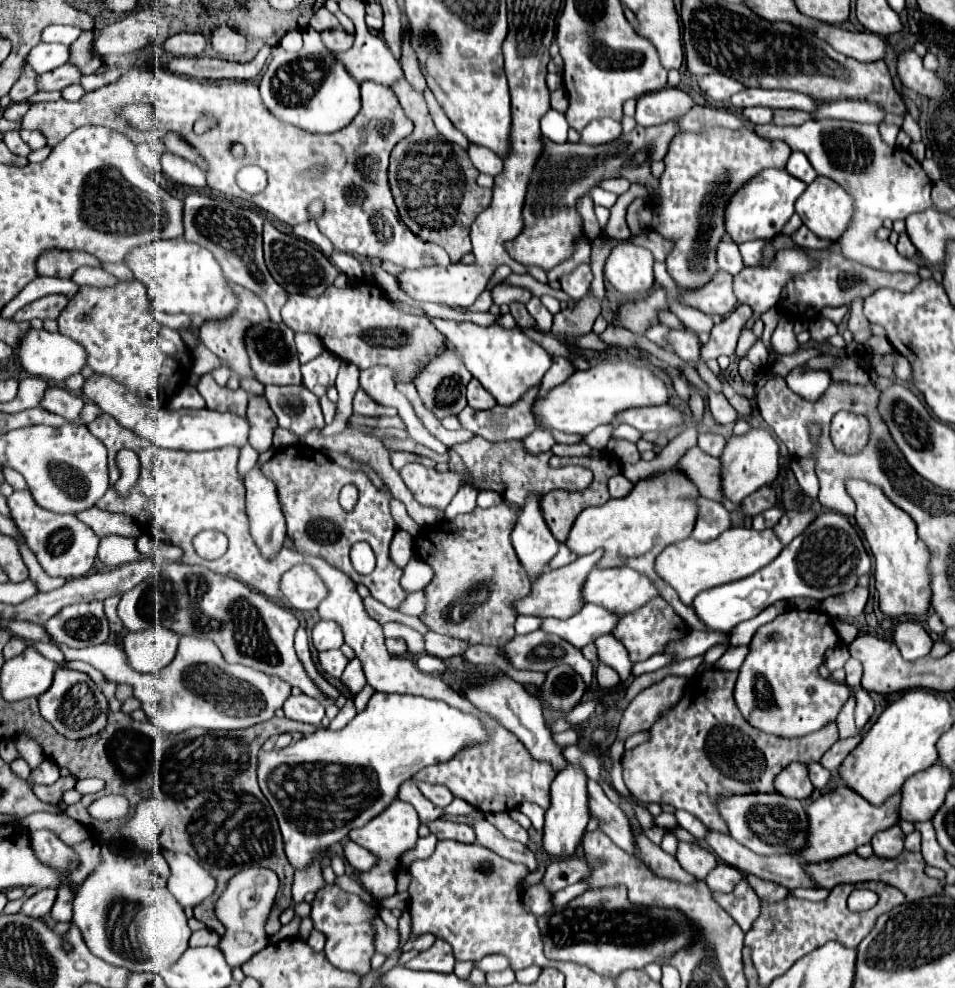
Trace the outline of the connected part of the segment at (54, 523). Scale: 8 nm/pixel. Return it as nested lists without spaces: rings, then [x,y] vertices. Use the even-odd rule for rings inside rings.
[[[13,491],[7,503],[9,503],[11,515],[17,527],[27,539],[29,549],[35,553],[35,557],[39,559],[41,567],[45,569],[49,577],[75,579],[75,577],[83,577],[89,573],[89,569],[93,567],[95,555],[97,555],[99,539],[85,523],[81,523],[75,515],[57,515],[53,511],[39,507],[31,499],[29,491]]]

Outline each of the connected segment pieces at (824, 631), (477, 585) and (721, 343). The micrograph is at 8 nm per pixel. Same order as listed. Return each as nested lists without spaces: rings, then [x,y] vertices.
[[[791,609],[757,629],[735,685],[735,703],[751,727],[795,739],[837,719],[849,699],[849,689],[831,679],[821,679],[817,673],[825,651],[839,643],[839,635],[831,625],[833,619],[823,611]]]
[[[499,503],[489,509],[475,507],[471,515],[457,515],[455,521],[427,525],[419,531],[423,535],[415,539],[415,553],[423,561],[427,561],[435,571],[433,581],[427,585],[427,607],[421,615],[421,621],[431,631],[447,635],[447,637],[455,637],[455,639],[465,639],[469,645],[475,645],[475,643],[505,645],[509,639],[515,637],[513,623],[515,623],[517,611],[513,603],[523,599],[531,591],[529,579],[509,539],[515,521],[517,521],[517,511],[507,507],[505,503]]]
[[[739,305],[737,311],[733,311],[719,325],[715,325],[711,331],[709,343],[701,347],[703,361],[717,359],[719,355],[731,357],[735,353],[735,345],[737,345],[741,327],[751,319],[751,315],[753,315],[753,309],[749,305]]]

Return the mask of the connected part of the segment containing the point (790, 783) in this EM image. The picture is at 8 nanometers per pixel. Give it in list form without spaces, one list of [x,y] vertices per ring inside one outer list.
[[[789,763],[775,781],[775,789],[793,799],[809,799],[813,793],[813,785],[809,781],[809,765],[807,763]]]

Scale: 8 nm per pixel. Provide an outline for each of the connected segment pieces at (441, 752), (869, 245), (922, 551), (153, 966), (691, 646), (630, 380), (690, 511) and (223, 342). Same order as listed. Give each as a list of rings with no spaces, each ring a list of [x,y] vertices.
[[[373,693],[365,711],[341,731],[317,729],[313,735],[281,751],[261,751],[259,755],[259,787],[275,811],[275,817],[285,837],[285,855],[295,871],[303,871],[315,861],[317,851],[327,849],[347,837],[355,827],[363,827],[379,815],[397,797],[399,787],[413,779],[423,767],[445,763],[465,747],[489,743],[487,725],[471,713],[463,713],[445,701],[431,701],[415,695],[385,695]]]
[[[809,119],[799,127],[759,125],[757,135],[765,139],[781,139],[793,151],[803,151],[811,161],[817,175],[829,177],[839,183],[855,201],[855,213],[847,231],[835,241],[847,259],[865,263],[867,267],[889,271],[889,273],[913,273],[917,275],[920,265],[912,259],[901,257],[890,241],[881,241],[877,229],[883,227],[885,219],[897,221],[911,213],[929,209],[931,203],[931,179],[925,175],[919,161],[901,147],[889,147],[879,133],[877,125],[853,123],[839,119]]]
[[[847,479],[847,493],[857,505],[855,521],[865,533],[865,539],[875,557],[875,589],[879,593],[879,607],[887,617],[901,615],[923,615],[931,603],[931,585],[929,585],[929,551],[925,543],[917,537],[913,519],[897,509],[891,499],[863,479]]]
[[[105,845],[101,847],[101,857],[103,857],[101,865],[95,869],[95,873],[91,873],[85,879],[85,883],[75,893],[71,923],[79,927],[89,951],[97,955],[99,959],[107,961],[109,965],[125,967],[131,971],[135,971],[135,965],[137,965],[137,971],[145,971],[145,969],[159,971],[159,969],[171,967],[181,957],[181,953],[187,951],[191,929],[187,927],[187,917],[181,905],[167,891],[165,879],[161,879],[149,867],[145,857],[135,855],[131,851],[119,853],[117,847]]]
[[[689,631],[685,635],[685,639],[669,645],[665,653],[657,653],[657,655],[649,657],[647,661],[635,663],[633,665],[633,675],[639,677],[643,673],[657,671],[657,669],[661,669],[665,665],[671,665],[671,663],[677,663],[677,661],[685,661],[685,659],[691,659],[691,657],[703,655],[713,645],[727,645],[727,643],[729,643],[729,637],[721,635],[721,633],[715,633],[715,631]]]
[[[629,359],[601,361],[587,371],[575,371],[565,383],[551,389],[541,401],[535,401],[533,413],[545,427],[565,433],[589,435],[599,425],[611,425],[619,413],[633,407],[653,407],[669,403],[669,389],[663,379],[653,375],[651,369],[637,365]]]
[[[671,467],[663,473],[653,473],[645,479],[639,479],[627,497],[611,499],[601,507],[589,507],[587,511],[583,511],[569,533],[567,545],[577,555],[587,555],[601,547],[605,549],[605,555],[601,557],[597,567],[627,565],[637,569],[639,573],[649,575],[655,583],[661,583],[661,579],[657,579],[653,563],[667,545],[683,541],[691,535],[699,513],[699,505],[695,503],[697,497],[701,497],[701,493],[679,467]]]
[[[229,281],[229,287],[233,289],[233,293],[237,295],[237,301],[239,301],[237,307],[235,307],[235,311],[233,311],[229,317],[225,317],[225,319],[215,319],[215,321],[203,323],[203,325],[201,325],[201,339],[203,339],[203,343],[205,343],[207,349],[211,349],[211,351],[213,351],[215,355],[219,355],[221,359],[229,361],[231,367],[233,367],[233,371],[235,371],[237,375],[249,377],[249,375],[253,375],[253,373],[251,373],[251,369],[249,369],[249,357],[247,357],[245,347],[243,347],[243,335],[245,335],[245,331],[247,331],[251,325],[261,323],[261,321],[267,321],[269,315],[267,315],[265,305],[263,305],[251,291],[239,287],[239,285],[231,283],[231,281]]]

